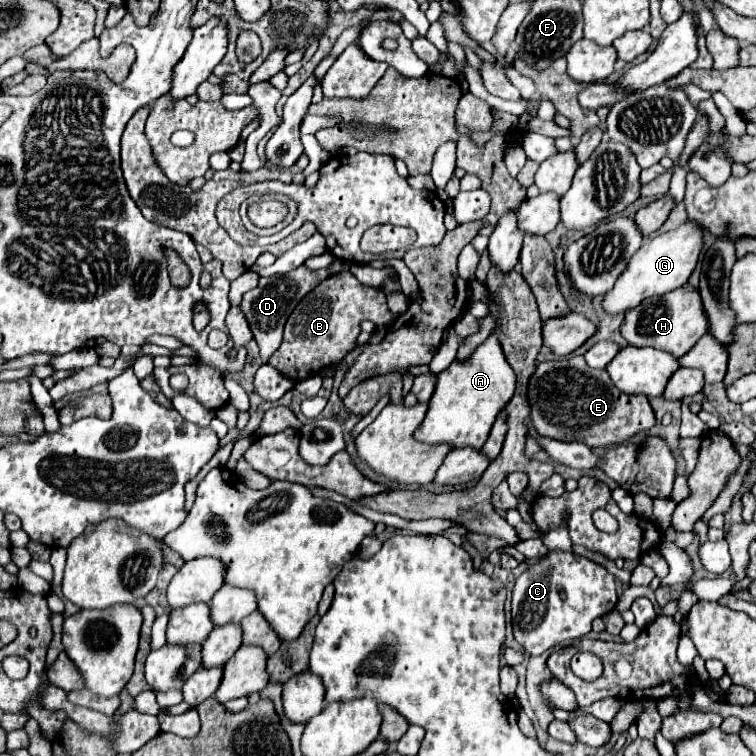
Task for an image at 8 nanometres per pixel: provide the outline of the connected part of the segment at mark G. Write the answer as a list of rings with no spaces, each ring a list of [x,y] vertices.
[[[693,221],[683,223],[675,231],[667,231],[667,233],[661,233],[661,235],[645,241],[641,245],[641,249],[631,257],[625,273],[621,273],[621,277],[617,277],[613,289],[603,295],[605,313],[609,313],[609,315],[625,313],[625,311],[637,307],[647,297],[665,295],[673,289],[683,287],[697,265],[701,245],[703,245],[701,227]]]

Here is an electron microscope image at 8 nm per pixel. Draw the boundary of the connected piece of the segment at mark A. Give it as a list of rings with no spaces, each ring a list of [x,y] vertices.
[[[491,335],[483,345],[477,347],[469,361],[453,361],[445,371],[437,373],[435,379],[437,381],[433,397],[429,399],[429,409],[413,437],[433,445],[445,443],[451,449],[481,449],[489,437],[497,413],[515,391],[515,373],[507,365],[497,337]]]

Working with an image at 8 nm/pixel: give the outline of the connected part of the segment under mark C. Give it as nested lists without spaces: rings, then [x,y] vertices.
[[[549,551],[545,559],[517,577],[511,599],[513,635],[527,653],[541,655],[553,645],[587,635],[591,621],[609,613],[615,603],[615,577],[605,567],[575,553]]]

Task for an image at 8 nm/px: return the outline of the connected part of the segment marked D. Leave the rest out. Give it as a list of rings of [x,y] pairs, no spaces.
[[[335,259],[329,267],[325,269],[319,269],[319,271],[311,271],[307,267],[297,267],[285,275],[273,275],[273,277],[261,277],[259,279],[259,285],[255,289],[251,289],[249,293],[245,293],[243,301],[241,301],[241,309],[251,325],[251,331],[253,331],[253,339],[257,341],[259,345],[259,355],[261,355],[261,361],[267,363],[269,357],[277,351],[277,347],[281,345],[281,337],[283,337],[283,325],[287,321],[287,317],[291,315],[291,311],[295,309],[295,305],[311,291],[315,289],[323,279],[331,277],[333,273],[339,273],[343,271],[345,263],[341,259]]]

